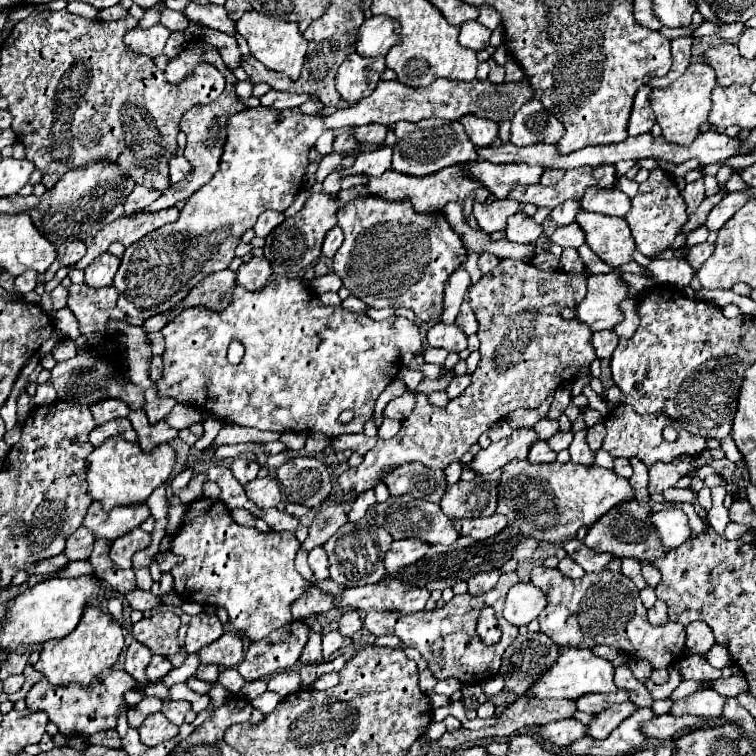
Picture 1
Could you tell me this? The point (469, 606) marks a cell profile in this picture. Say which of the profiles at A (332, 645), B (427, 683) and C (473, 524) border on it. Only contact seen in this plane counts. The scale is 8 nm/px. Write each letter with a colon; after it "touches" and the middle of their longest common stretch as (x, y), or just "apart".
A: apart
B: touches (433, 673)
C: apart

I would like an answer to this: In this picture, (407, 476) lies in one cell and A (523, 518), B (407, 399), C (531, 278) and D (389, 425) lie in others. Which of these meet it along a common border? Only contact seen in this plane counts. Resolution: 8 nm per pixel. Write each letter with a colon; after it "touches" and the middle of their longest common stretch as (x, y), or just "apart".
A: apart
B: apart
C: touches (410, 462)
D: apart

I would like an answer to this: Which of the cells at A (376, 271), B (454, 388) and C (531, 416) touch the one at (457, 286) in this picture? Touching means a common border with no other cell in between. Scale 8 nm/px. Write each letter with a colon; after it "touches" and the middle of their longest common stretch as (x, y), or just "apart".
A: touches (443, 292)
B: apart
C: apart

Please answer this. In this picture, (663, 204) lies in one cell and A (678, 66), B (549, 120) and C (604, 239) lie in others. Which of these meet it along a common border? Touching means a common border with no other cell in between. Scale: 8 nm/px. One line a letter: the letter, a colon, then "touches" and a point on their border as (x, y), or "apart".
A: apart
B: apart
C: touches (631, 232)

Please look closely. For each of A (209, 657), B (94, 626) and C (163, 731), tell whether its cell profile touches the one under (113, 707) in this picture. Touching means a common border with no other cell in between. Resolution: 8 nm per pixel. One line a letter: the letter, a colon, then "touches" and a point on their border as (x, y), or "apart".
A: apart
B: touches (76, 684)
C: apart

